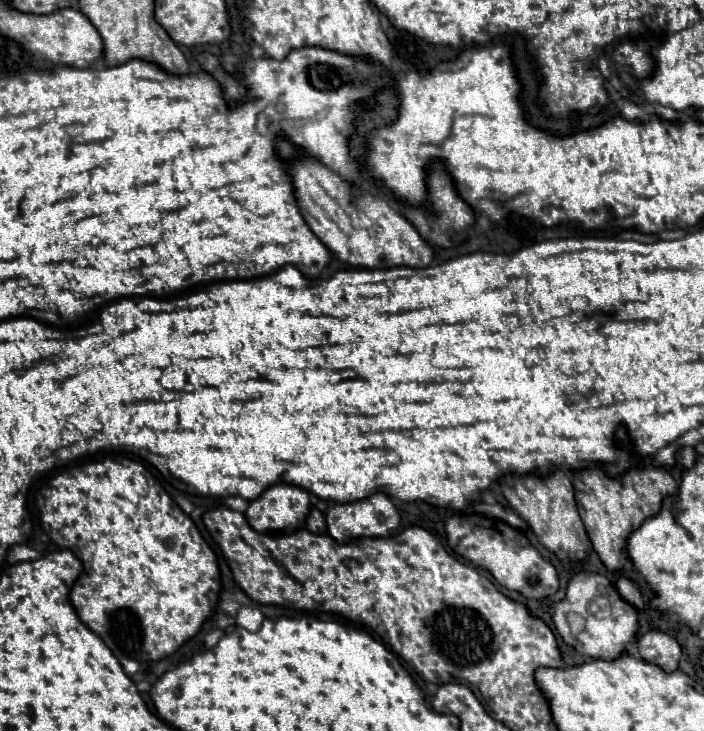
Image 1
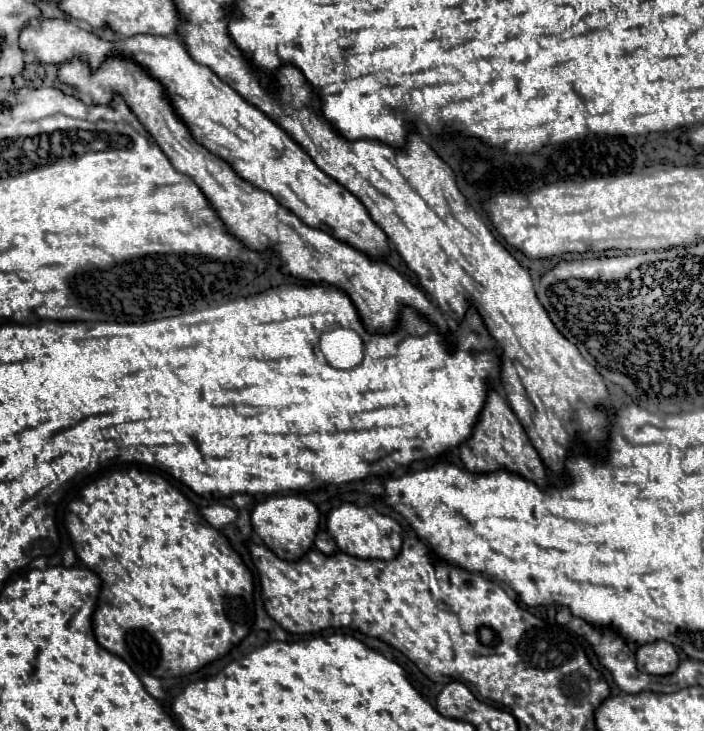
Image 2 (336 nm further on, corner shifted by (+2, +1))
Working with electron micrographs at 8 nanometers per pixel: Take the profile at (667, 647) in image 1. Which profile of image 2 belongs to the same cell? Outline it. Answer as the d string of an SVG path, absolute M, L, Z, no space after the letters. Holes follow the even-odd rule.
M653 641L641 645L635 657L637 657L637 669L651 675L671 675L677 671L679 665L679 655L675 647L665 641Z

